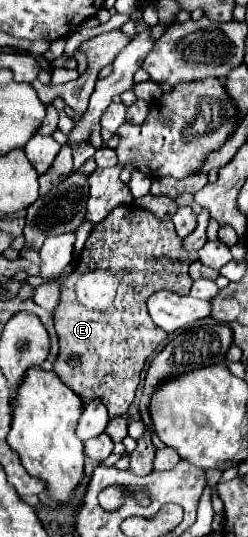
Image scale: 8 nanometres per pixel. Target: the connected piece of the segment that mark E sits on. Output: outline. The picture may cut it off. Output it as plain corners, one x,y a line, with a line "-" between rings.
118,205
100,223
96,223
90,237
86,239
74,273
60,285
60,301
54,311
54,327
60,339
60,353
54,363
54,373
62,379
62,383
66,383
78,397
82,397
84,403
92,399
102,401
110,417
126,413
134,401
134,393
140,383
140,371
146,359
154,353
160,341
168,337
164,329
148,319
146,299
158,289
188,293
192,287
188,265
196,259
198,253
186,251
182,247
182,239
176,235
172,223
154,217
146,209
134,205

